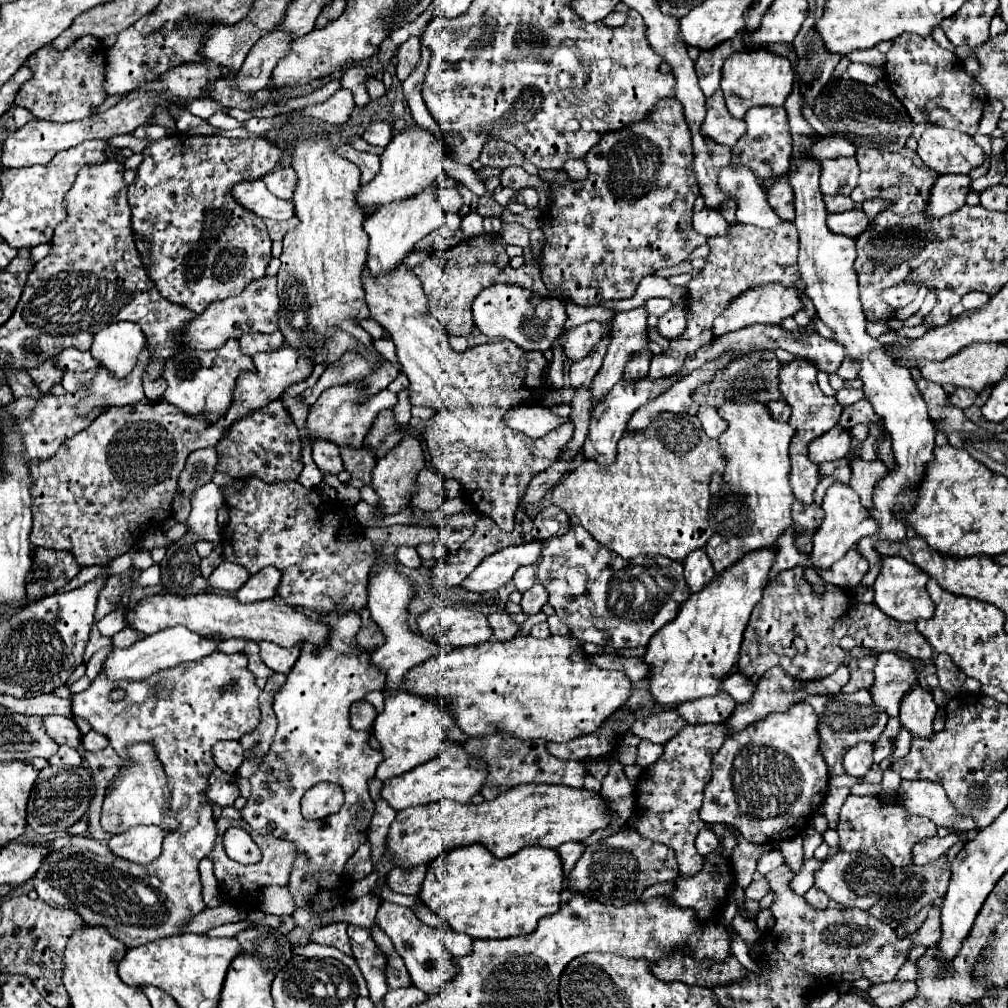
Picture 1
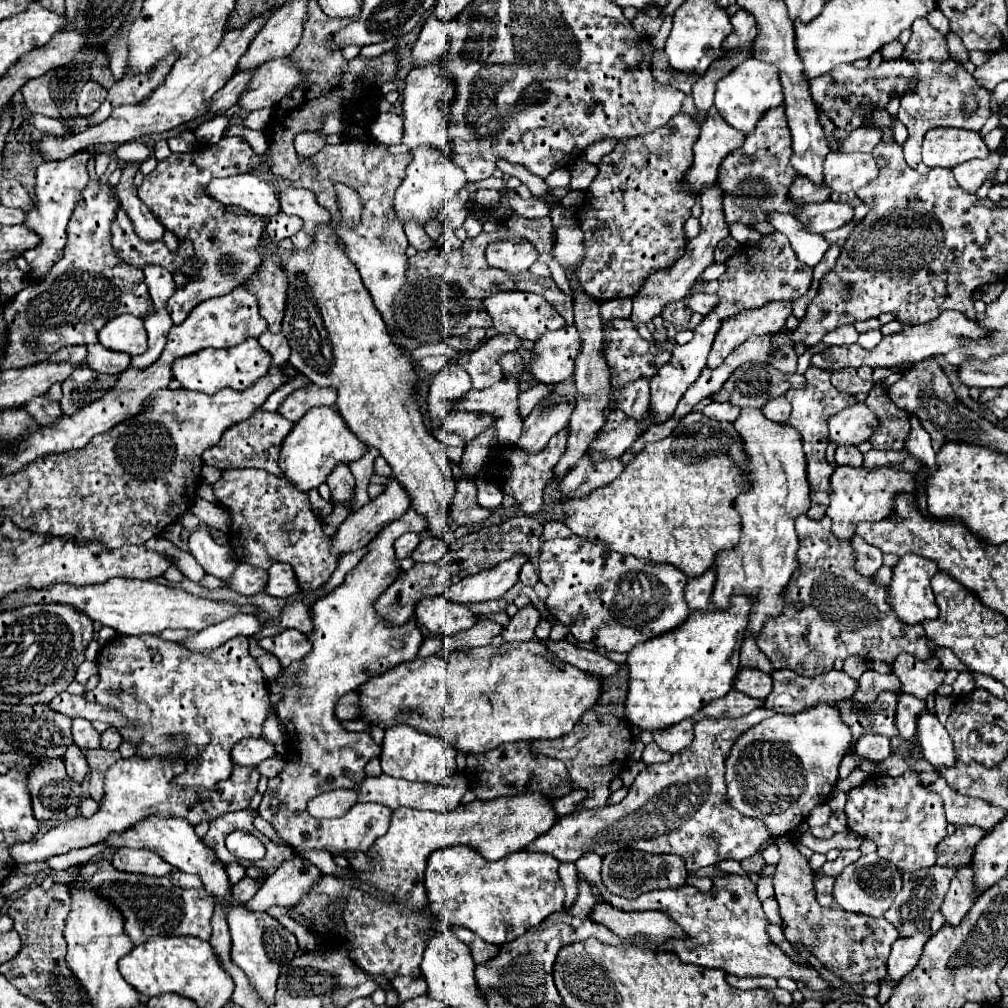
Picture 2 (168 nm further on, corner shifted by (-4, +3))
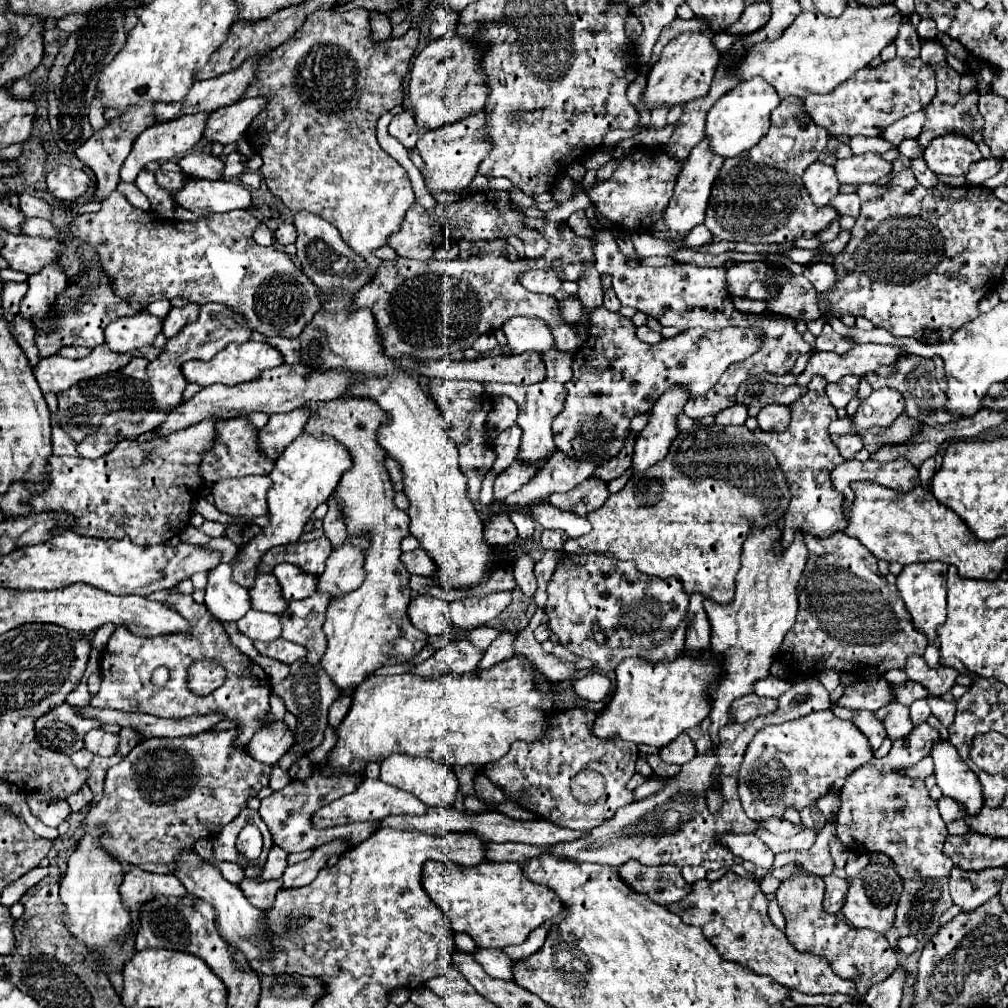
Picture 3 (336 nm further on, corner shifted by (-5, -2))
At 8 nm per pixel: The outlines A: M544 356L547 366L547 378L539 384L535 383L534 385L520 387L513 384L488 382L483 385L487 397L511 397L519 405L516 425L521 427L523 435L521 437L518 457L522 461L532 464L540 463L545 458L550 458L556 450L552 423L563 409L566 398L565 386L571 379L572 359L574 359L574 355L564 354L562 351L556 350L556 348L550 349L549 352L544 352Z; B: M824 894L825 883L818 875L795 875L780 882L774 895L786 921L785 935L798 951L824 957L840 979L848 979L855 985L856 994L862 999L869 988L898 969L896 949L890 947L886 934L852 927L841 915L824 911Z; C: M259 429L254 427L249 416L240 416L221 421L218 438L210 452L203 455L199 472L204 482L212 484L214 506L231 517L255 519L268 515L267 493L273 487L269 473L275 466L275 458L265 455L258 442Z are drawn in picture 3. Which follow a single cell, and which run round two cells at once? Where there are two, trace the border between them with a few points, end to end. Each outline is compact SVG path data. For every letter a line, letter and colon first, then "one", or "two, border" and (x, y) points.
A: one
B: one
C: two, border (268, 476), (261, 474), (232, 476), (221, 478), (212, 484)

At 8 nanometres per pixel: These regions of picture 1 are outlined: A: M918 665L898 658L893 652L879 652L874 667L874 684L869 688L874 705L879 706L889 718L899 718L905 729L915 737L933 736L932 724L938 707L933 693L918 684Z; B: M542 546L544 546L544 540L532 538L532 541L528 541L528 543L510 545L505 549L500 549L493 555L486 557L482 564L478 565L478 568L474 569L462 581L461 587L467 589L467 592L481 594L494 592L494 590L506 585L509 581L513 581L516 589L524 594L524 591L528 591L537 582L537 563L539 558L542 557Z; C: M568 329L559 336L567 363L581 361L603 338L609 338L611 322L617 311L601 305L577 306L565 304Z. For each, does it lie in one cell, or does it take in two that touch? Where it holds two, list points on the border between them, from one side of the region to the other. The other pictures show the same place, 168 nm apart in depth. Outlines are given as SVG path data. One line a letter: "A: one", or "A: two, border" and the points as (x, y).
A: two, border (917, 684), (899, 702), (899, 717)
B: two, border (536, 566), (521, 566), (512, 575), (512, 580)
C: two, border (606, 324), (596, 320), (589, 320), (568, 327)

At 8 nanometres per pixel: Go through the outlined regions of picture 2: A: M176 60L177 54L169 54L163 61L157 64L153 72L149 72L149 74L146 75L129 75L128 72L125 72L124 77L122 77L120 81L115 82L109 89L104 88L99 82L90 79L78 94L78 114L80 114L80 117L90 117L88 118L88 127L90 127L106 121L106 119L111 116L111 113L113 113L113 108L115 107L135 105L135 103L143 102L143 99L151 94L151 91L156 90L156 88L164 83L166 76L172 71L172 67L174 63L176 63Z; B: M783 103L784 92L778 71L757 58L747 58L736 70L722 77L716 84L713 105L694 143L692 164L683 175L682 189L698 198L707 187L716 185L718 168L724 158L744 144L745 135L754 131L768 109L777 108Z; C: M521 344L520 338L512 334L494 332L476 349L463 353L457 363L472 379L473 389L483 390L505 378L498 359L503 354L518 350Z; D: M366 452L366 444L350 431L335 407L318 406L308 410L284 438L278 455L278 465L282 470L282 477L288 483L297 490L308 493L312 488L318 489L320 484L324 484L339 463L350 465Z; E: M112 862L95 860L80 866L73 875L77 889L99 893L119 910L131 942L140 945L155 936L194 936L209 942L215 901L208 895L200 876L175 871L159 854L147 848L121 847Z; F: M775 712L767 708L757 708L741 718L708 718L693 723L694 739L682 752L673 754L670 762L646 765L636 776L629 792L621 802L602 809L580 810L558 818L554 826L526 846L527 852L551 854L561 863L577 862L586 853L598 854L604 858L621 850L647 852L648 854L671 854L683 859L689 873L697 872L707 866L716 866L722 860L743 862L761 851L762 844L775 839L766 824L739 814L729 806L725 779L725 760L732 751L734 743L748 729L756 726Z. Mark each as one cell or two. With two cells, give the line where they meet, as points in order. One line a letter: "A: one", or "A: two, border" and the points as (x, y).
A: two, border (107, 89), (105, 98), (89, 116)
B: two, border (713, 105), (717, 113), (725, 121), (744, 135)
C: one
D: one
E: two, border (110, 863), (124, 872), (144, 873), (153, 876), (162, 876), (174, 870)
F: one

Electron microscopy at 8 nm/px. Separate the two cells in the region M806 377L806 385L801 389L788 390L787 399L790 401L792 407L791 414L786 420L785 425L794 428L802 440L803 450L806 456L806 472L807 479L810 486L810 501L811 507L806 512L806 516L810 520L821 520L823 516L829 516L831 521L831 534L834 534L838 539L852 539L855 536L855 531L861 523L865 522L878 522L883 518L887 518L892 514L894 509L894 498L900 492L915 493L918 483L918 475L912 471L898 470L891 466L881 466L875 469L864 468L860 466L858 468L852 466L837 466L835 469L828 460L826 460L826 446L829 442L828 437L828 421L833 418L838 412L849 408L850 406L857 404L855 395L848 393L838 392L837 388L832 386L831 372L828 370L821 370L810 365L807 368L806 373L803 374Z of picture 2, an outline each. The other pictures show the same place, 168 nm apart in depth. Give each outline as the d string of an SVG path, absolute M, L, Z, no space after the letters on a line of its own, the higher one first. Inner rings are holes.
M810 365L806 373L806 385L801 389L788 390L787 399L792 407L791 414L786 420L785 425L794 428L802 440L803 450L806 456L806 472L810 486L810 501L811 507L806 512L806 516L810 520L821 520L825 516L829 505L829 496L831 494L830 476L834 472L835 467L826 460L826 446L829 442L828 437L828 421L833 418L838 412L857 404L855 395L838 392L837 388L832 386L831 372L821 370Z
M837 466L830 476L831 494L826 516L830 517L831 534L838 539L852 539L861 523L878 522L892 514L894 498L900 492L915 493L918 475L912 471L898 470L891 466L875 469Z

